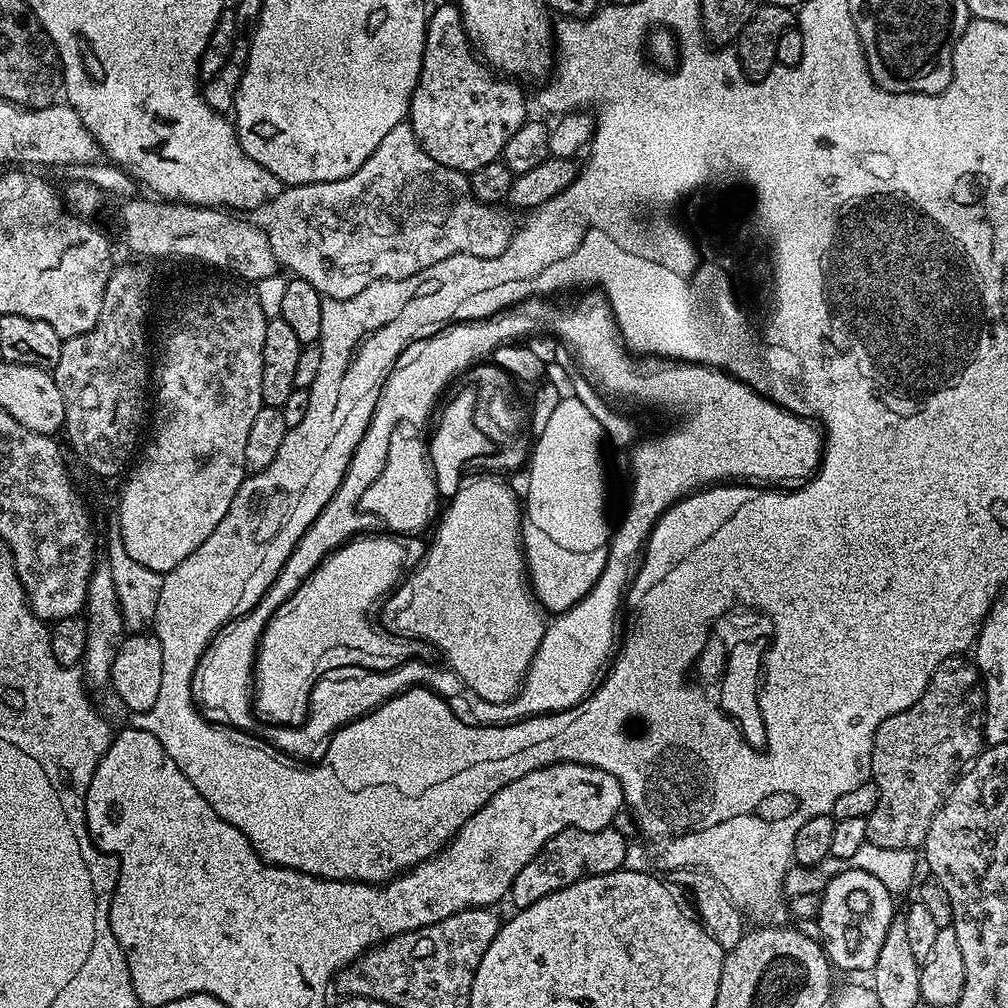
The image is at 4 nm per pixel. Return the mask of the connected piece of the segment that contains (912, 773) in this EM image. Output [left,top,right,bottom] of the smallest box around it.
[867,654,985,850]

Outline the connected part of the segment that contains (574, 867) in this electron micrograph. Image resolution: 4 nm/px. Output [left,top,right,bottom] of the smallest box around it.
[510,826,628,910]

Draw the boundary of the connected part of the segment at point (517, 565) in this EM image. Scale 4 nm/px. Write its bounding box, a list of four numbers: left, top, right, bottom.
[387,474,546,706]

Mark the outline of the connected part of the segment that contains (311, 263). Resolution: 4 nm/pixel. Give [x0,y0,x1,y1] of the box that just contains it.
[254,122,514,300]

